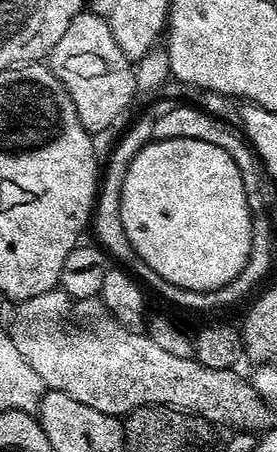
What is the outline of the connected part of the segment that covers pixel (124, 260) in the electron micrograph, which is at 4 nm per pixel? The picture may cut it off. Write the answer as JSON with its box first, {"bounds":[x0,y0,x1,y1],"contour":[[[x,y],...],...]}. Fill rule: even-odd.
{"bounds":[90,99,173,267],"contour":[[[156,99],[156,102],[125,131],[120,137],[120,142],[112,149],[112,154],[108,157],[108,166],[103,166],[102,176],[98,181],[98,192],[94,202],[94,208],[90,218],[91,232],[96,232],[94,237],[95,244],[99,245],[109,258],[116,257],[121,266],[128,267],[137,260],[136,252],[132,249],[130,239],[126,239],[126,231],[122,227],[122,215],[120,214],[120,200],[122,199],[122,179],[126,179],[126,171],[130,171],[130,163],[134,159],[134,155],[138,155],[138,151],[142,151],[142,147],[147,145],[154,131],[154,123],[162,115],[166,115],[166,111],[170,111],[173,102],[168,99]]]}

